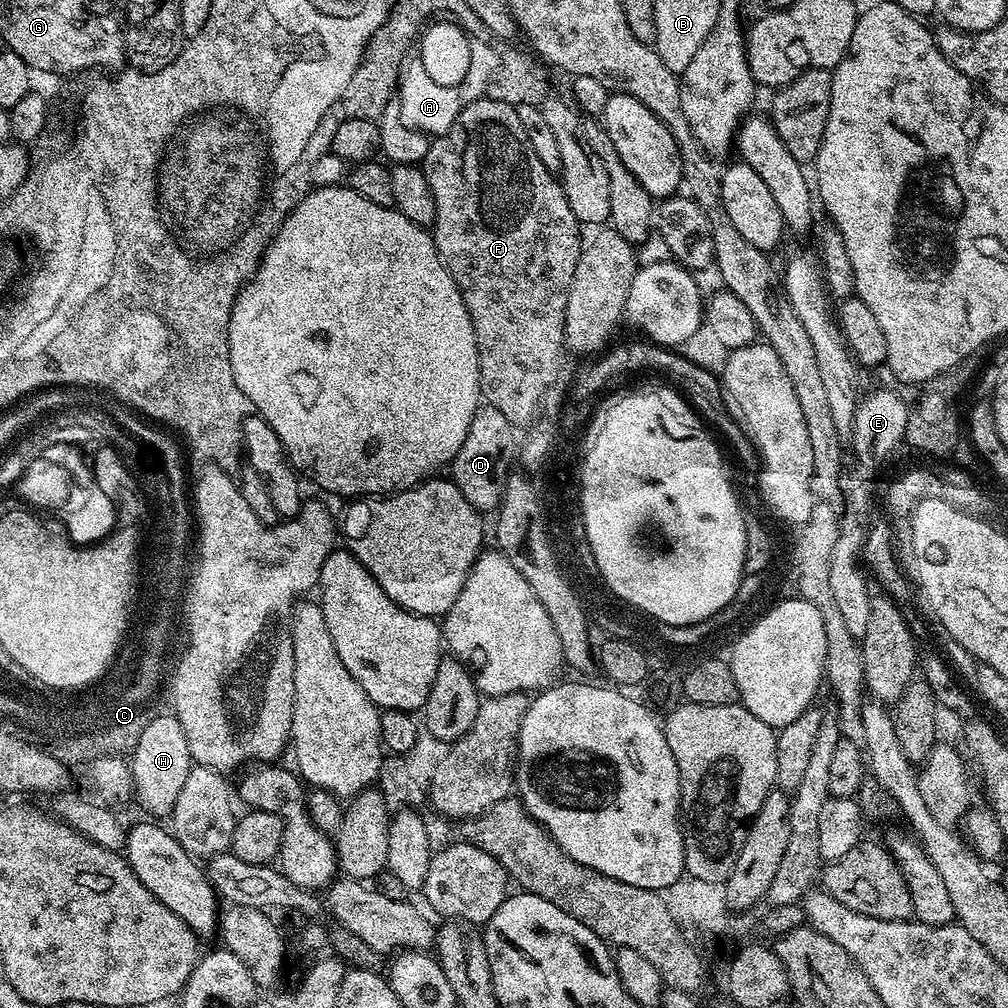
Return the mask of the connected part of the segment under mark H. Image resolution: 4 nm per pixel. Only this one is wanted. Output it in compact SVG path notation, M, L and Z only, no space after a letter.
M163 714L150 721L146 730L142 731L142 736L138 738L136 748L130 753L135 803L140 803L152 815L149 817L167 817L174 810L174 802L178 802L178 794L186 783L186 774L190 774L193 766L186 733L175 715Z

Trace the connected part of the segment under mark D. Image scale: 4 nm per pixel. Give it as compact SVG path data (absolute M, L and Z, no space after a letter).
M485 403L474 414L474 422L470 422L470 434L466 434L466 442L462 442L462 450L458 450L458 454L452 459L450 465L452 483L458 486L458 490L462 490L466 502L470 502L470 506L474 506L481 514L487 512L492 514L499 509L500 500L504 497L504 483L507 482L510 469L513 467L511 466L512 447L516 444L516 432L517 429L503 414L494 410L494 406Z

